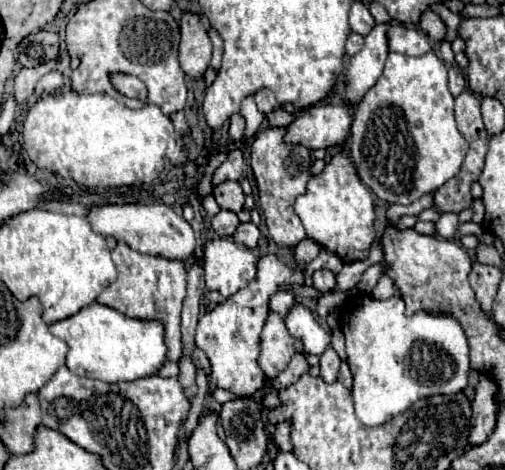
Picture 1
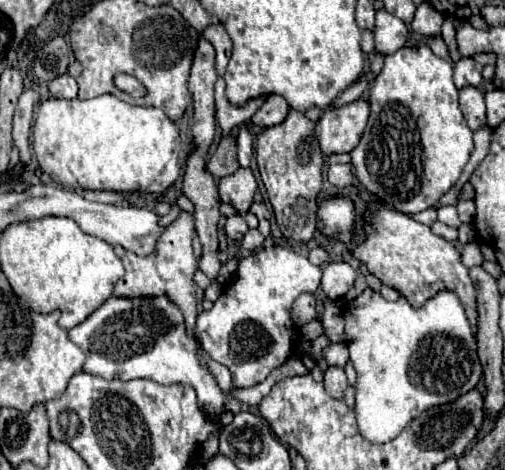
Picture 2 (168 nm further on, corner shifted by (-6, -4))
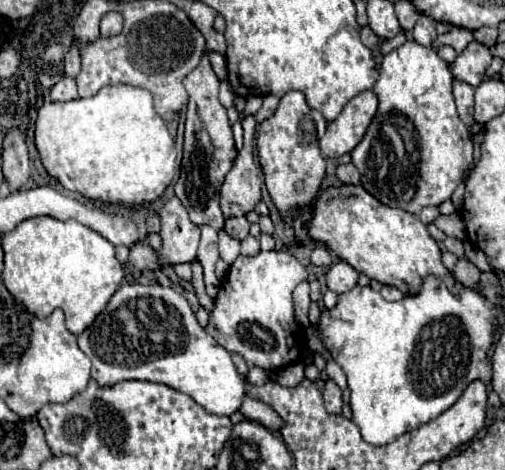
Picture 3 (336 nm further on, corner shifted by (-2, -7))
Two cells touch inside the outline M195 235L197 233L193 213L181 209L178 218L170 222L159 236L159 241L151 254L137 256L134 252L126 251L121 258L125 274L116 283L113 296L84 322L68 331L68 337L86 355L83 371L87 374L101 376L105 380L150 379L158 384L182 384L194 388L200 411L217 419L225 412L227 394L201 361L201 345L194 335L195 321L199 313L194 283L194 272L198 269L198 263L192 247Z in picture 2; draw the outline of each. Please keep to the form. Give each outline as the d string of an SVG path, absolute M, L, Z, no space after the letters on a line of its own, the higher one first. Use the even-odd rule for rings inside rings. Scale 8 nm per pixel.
M180 210L178 218L170 222L164 232L159 236L159 241L154 251L148 256L137 256L134 252L126 251L121 258L125 268L124 277L116 283L113 295L121 297L146 297L159 296L165 293L179 306L185 317L186 329L195 333L195 321L198 316L196 306L194 272L198 263L193 254L193 238L197 235L194 215L191 212Z
M165 293L159 296L121 297L110 296L84 322L68 331L71 342L86 355L83 371L105 380L150 379L158 384L182 384L194 388L200 411L211 418L219 418L225 412L227 394L220 388L213 373L201 361L199 340L186 329L182 310Z

